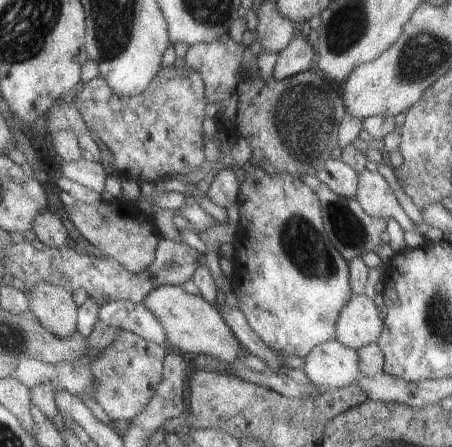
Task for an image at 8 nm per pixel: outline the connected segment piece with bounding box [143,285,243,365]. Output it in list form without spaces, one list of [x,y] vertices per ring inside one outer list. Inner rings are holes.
[[[164,285],[157,287],[143,302],[163,324],[167,342],[180,352],[194,356],[211,356],[233,365],[243,352],[243,346],[235,336],[234,329],[227,324],[216,306],[204,296],[189,294],[179,285]]]

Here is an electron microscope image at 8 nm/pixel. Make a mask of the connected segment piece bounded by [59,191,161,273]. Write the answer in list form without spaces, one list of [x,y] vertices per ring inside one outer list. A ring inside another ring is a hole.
[[[65,191],[59,192],[69,220],[80,231],[80,234],[93,246],[96,246],[104,256],[117,260],[129,272],[142,273],[156,259],[156,253],[161,236],[157,230],[154,216],[141,210],[133,202],[121,202],[115,199],[110,202],[102,200],[93,204],[85,204],[73,198]]]

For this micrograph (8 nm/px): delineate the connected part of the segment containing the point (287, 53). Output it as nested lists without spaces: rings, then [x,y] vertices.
[[[301,34],[293,39],[293,42],[278,56],[273,77],[281,81],[315,67],[317,52],[307,41],[307,37]]]

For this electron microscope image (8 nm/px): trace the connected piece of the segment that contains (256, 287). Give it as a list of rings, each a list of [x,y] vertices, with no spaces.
[[[247,161],[241,167],[244,169],[245,178],[241,183],[239,200],[237,200],[241,212],[241,214],[239,214],[238,225],[242,228],[243,232],[246,233],[246,236],[248,236],[250,246],[248,245],[247,248],[250,248],[250,250],[248,252],[248,261],[245,264],[245,272],[243,272],[243,268],[237,272],[239,284],[241,284],[241,286],[235,290],[235,294],[237,294],[237,298],[239,298],[239,304],[237,306],[247,317],[251,328],[261,336],[261,340],[263,340],[269,348],[273,348],[273,350],[285,356],[306,357],[309,352],[319,344],[335,341],[337,318],[339,318],[341,310],[349,304],[349,300],[352,300],[355,295],[352,289],[350,276],[350,262],[343,256],[343,254],[341,254],[341,252],[339,252],[339,250],[337,250],[337,247],[333,244],[333,240],[331,240],[331,237],[327,234],[327,230],[325,230],[323,208],[321,208],[321,202],[319,202],[317,192],[311,190],[311,188],[309,188],[307,184],[304,184],[299,177],[293,176],[287,172],[281,174],[261,173],[257,166],[253,166],[253,162],[250,161]]]

